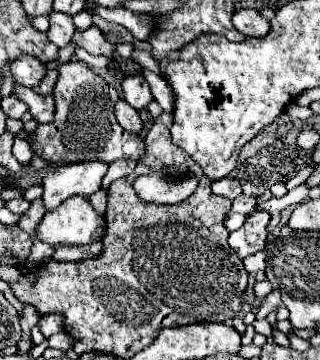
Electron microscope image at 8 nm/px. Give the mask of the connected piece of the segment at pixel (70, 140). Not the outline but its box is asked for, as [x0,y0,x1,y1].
[27,61,145,163]

